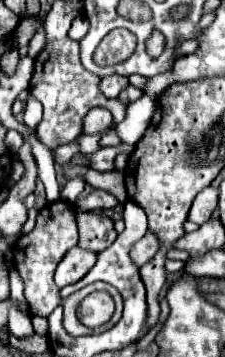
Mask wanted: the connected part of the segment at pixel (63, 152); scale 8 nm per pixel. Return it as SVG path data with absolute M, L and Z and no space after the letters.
M71 142L71 144L65 144L65 146L57 146L57 148L53 150L53 158L55 158L55 160L69 160L75 152L79 152L79 150L77 150L77 144Z

